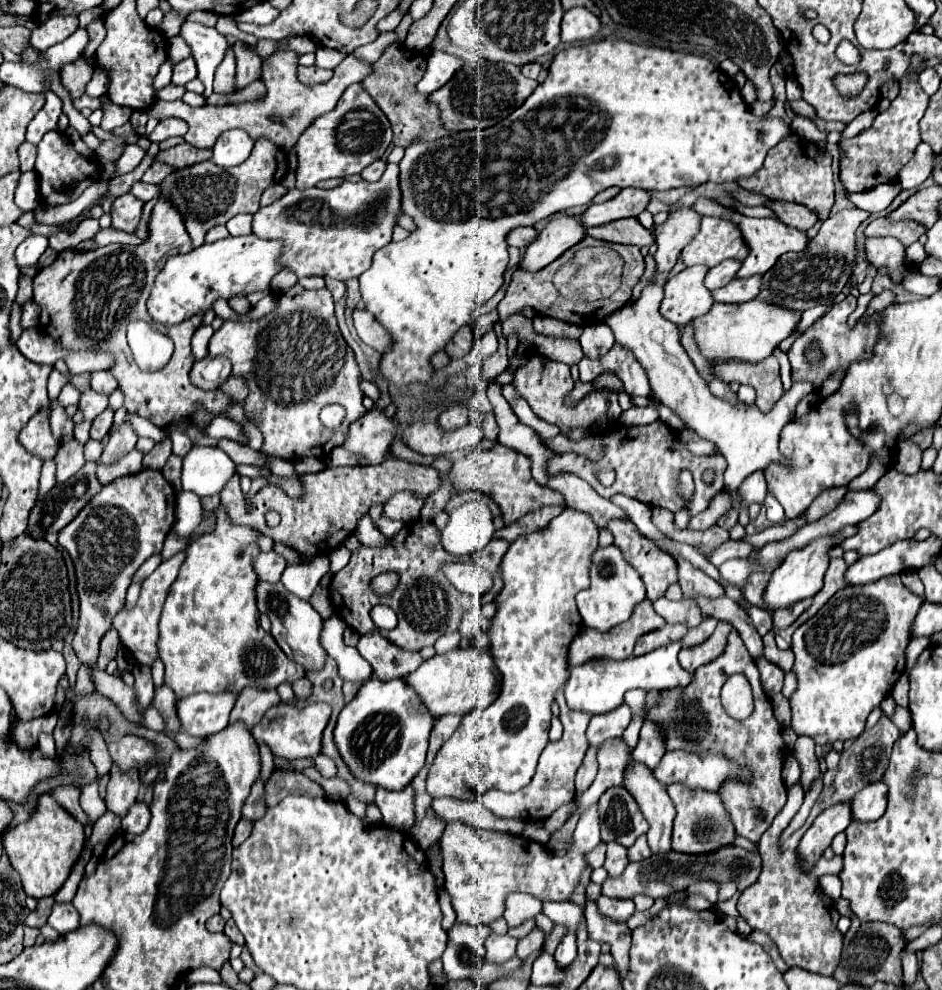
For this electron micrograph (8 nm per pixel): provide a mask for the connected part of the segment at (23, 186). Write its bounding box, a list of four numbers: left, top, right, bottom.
[16,171,38,211]

